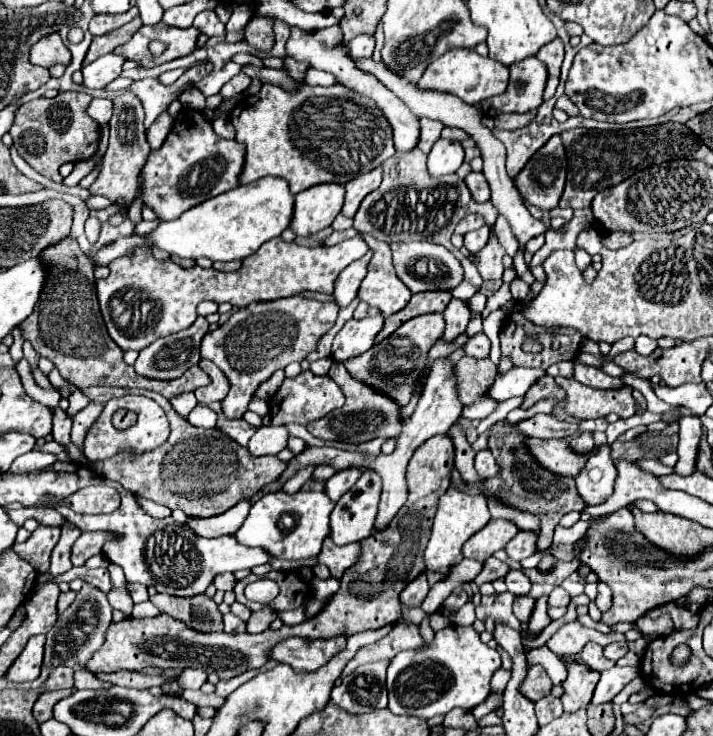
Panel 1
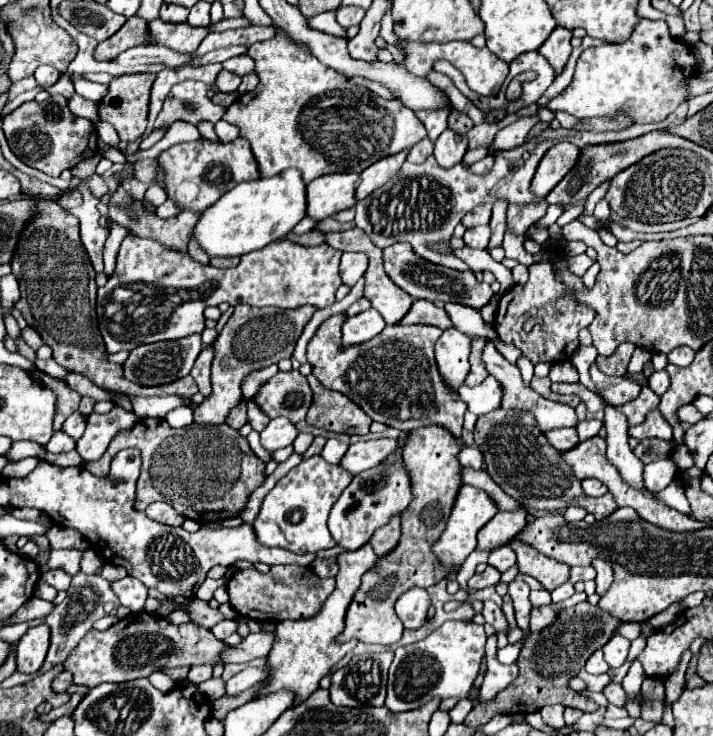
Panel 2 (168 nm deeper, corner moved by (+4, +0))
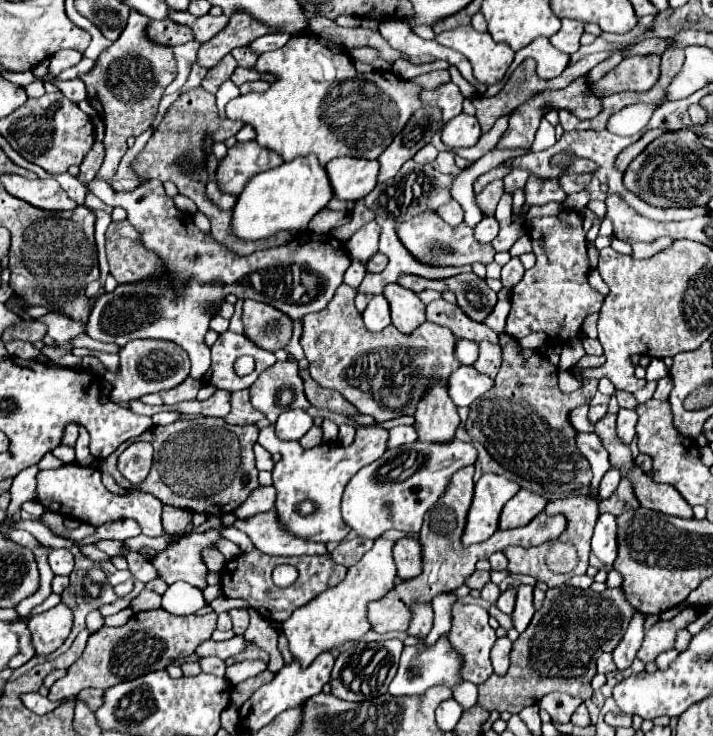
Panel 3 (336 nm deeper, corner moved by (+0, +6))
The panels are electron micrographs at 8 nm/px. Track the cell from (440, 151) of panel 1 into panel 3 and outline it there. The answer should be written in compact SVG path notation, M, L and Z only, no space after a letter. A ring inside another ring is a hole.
M460 113L452 121L448 121L442 129L442 141L448 147L472 147L480 139L480 125L476 117Z

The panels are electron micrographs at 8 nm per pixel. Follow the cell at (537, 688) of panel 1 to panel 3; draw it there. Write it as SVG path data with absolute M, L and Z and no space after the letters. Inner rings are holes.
M564 583L546 591L542 607L534 613L528 629L514 641L510 669L506 675L490 675L478 685L478 705L488 711L520 713L522 707L538 703L546 693L562 691L580 699L592 697L590 681L596 675L594 661L604 651L614 651L622 641L634 607L626 601L622 587L594 593Z

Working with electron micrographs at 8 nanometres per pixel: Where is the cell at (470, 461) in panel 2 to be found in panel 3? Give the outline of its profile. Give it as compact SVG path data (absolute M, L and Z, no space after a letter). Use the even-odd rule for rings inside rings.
M458 439L448 443L414 441L410 445L400 445L398 449L388 449L346 485L342 497L342 517L360 537L366 539L378 539L388 529L418 533L426 511L442 497L452 473L474 465L476 457L478 453L474 445Z

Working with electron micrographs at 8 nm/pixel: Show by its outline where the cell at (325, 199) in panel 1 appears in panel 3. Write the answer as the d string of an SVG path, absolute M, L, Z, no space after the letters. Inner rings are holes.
M336 157L326 165L336 199L356 201L366 197L378 183L378 161L356 159L356 157Z

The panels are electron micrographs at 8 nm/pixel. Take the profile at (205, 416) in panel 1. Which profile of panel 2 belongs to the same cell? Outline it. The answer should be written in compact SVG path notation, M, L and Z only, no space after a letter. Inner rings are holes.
M184 405L184 407L178 407L178 409L174 409L174 411L170 411L164 419L172 425L172 427L184 427L184 425L190 425L194 419L194 411L192 411L192 407L188 407L188 405Z

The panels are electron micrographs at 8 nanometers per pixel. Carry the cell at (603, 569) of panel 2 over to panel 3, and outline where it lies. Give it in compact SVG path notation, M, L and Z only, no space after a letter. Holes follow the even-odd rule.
M600 515L596 529L594 529L594 537L592 537L592 553L604 563L604 565L612 565L618 553L618 543L616 543L616 517L614 515Z

